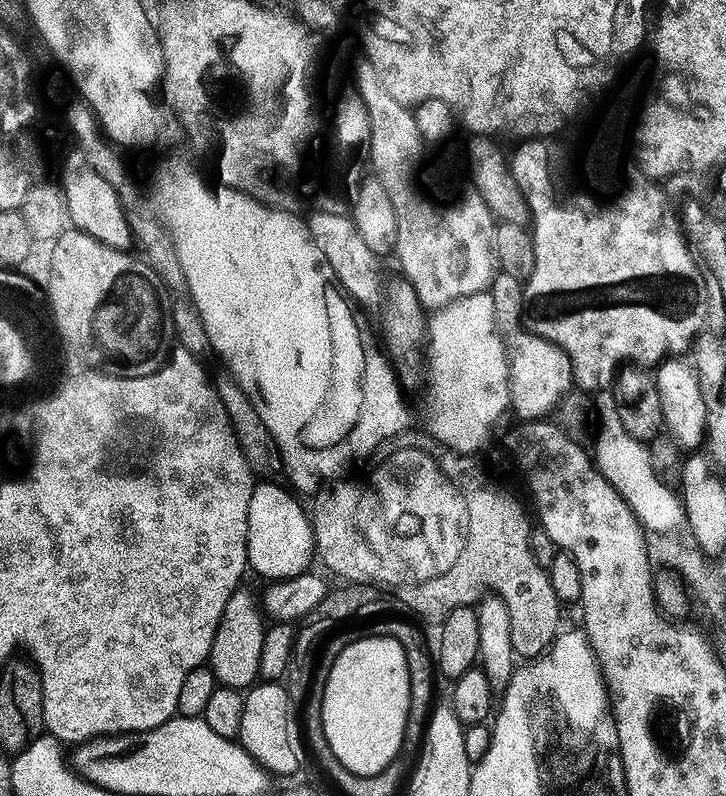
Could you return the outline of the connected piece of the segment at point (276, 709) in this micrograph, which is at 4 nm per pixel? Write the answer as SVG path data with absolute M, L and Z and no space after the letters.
M257 682L243 693L238 743L273 777L288 776L300 764L288 733L288 707L290 701L280 682Z

